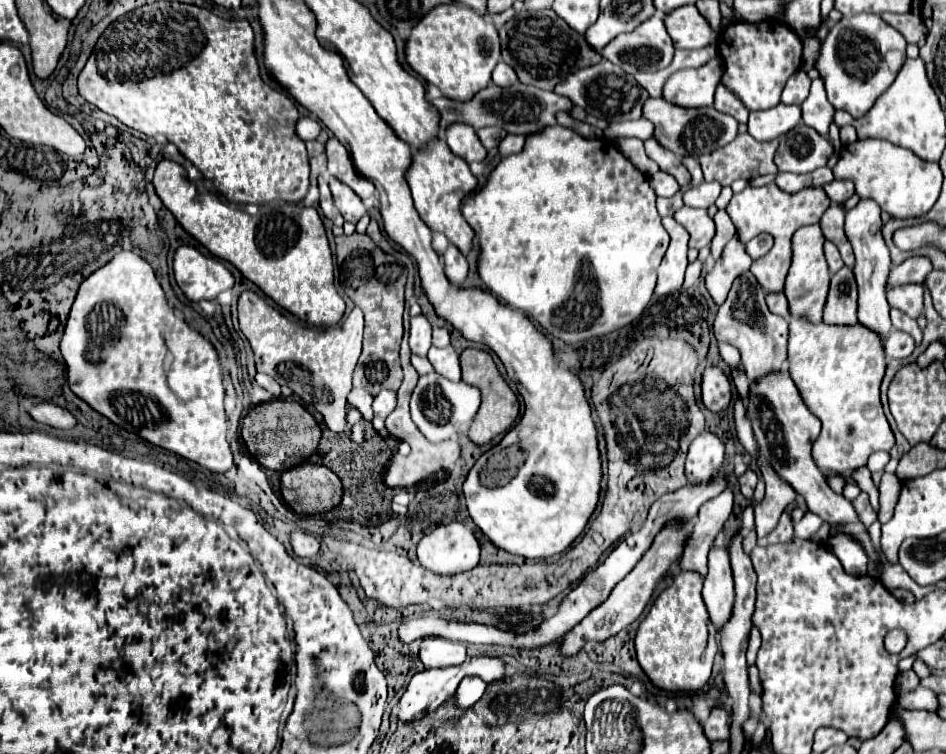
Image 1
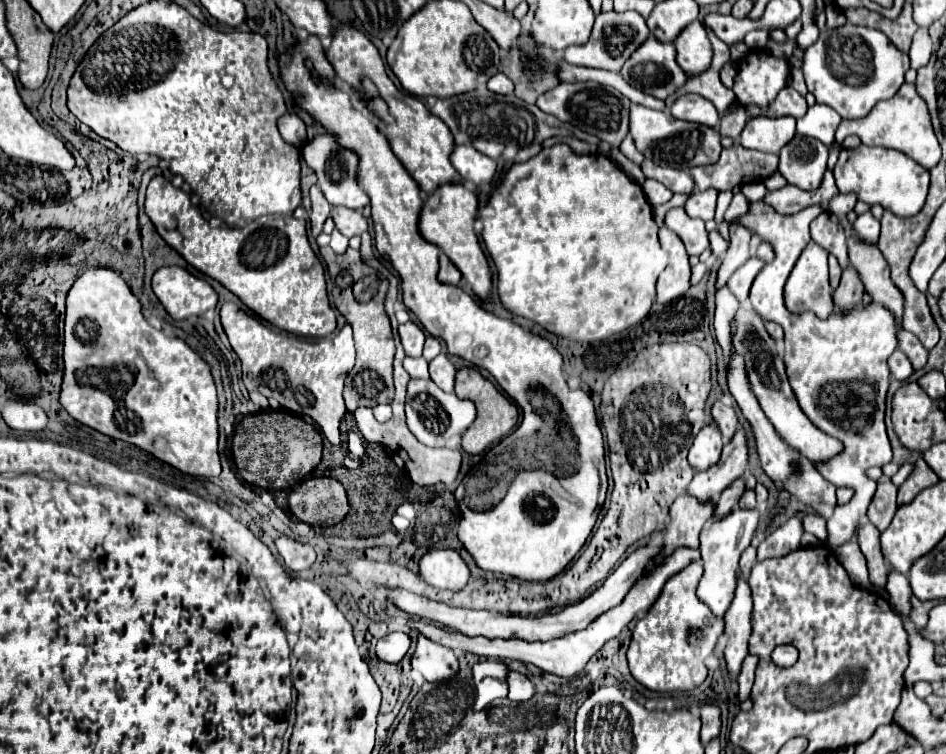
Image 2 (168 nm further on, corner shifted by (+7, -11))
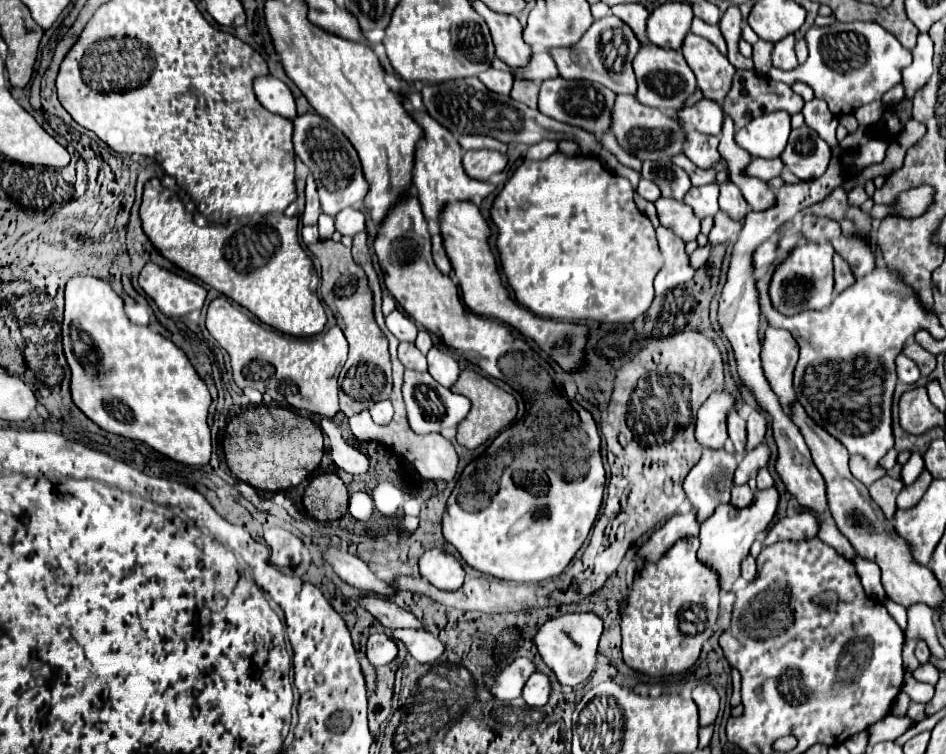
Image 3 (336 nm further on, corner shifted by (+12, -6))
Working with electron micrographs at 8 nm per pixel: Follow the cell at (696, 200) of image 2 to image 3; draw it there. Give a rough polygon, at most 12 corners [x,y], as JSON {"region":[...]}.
{"region":[[718,185],[692,187],[684,203],[704,219],[718,213]]}

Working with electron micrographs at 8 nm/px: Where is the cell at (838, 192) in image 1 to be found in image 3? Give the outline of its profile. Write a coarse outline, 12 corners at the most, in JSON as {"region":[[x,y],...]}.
{"region":[[852,187],[848,191],[848,205],[860,207],[868,199],[864,187]]}

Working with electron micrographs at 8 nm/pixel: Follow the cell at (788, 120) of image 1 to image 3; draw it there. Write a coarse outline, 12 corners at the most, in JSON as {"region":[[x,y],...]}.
{"region":[[784,111],[752,119],[736,143],[752,157],[774,159],[790,135]]}

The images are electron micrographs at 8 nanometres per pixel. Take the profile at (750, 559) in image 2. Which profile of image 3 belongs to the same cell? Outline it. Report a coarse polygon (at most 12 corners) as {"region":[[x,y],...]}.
{"region":[[750,554],[743,560],[741,576],[748,582],[756,577],[756,561]]}

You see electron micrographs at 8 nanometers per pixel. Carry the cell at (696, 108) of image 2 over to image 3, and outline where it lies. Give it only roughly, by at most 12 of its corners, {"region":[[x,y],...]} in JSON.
{"region":[[700,99],[680,109],[678,119],[700,133],[718,135],[724,113]]}

